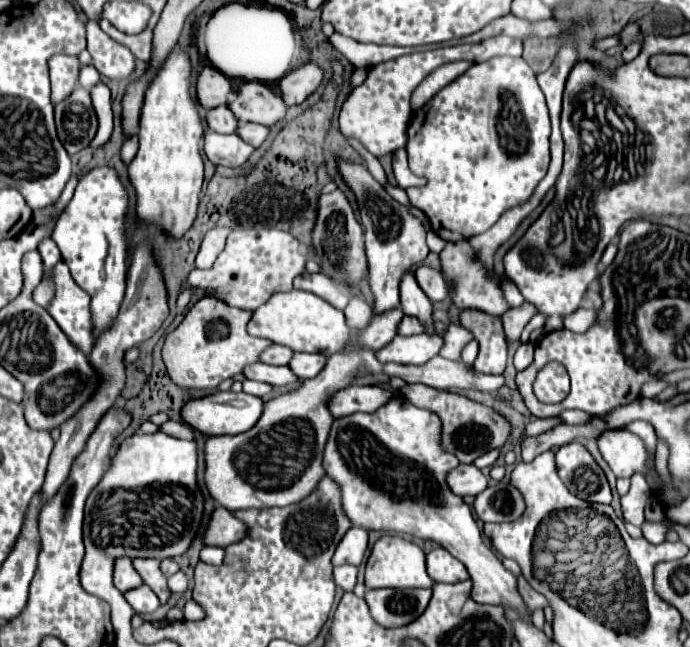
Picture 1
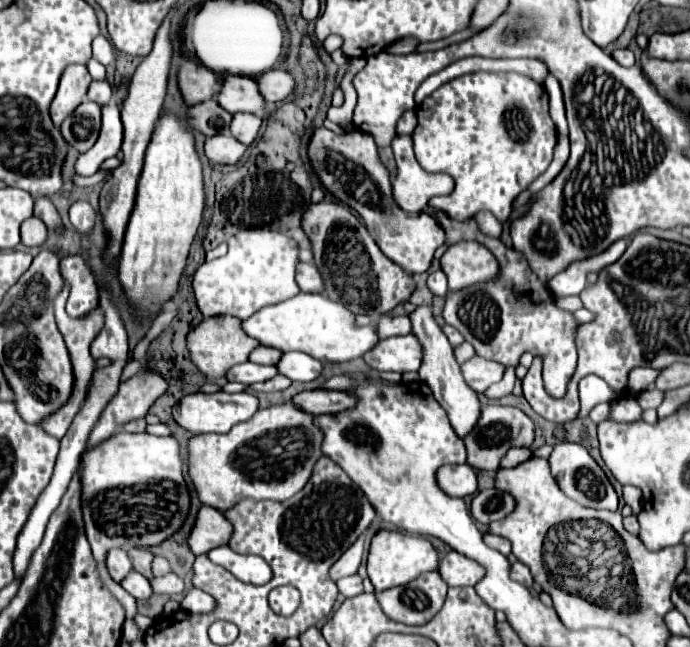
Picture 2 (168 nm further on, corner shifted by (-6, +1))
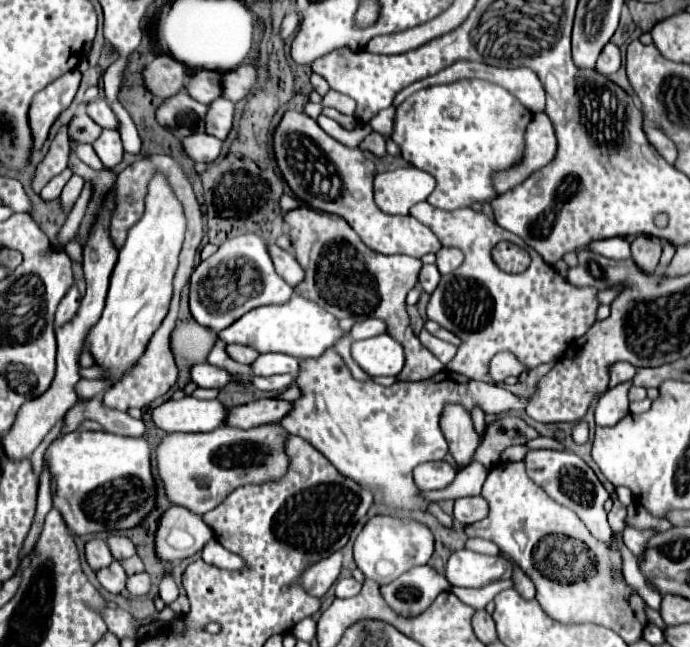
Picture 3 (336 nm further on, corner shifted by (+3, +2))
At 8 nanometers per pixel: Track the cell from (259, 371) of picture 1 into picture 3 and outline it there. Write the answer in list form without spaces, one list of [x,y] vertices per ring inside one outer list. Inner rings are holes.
[[[201,363],[201,365],[193,367],[191,379],[199,387],[219,387],[219,389],[223,389],[227,383],[239,381],[239,375],[233,375],[233,373],[229,373],[229,371],[221,369],[221,367],[211,365],[211,363]]]

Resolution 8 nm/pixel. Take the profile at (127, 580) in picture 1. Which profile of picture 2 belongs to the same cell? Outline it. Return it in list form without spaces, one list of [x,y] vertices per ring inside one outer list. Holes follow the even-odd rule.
[[[112,548],[108,554],[106,554],[106,568],[112,576],[114,582],[120,582],[130,570],[132,570],[132,562],[126,554],[126,550],[122,548]]]

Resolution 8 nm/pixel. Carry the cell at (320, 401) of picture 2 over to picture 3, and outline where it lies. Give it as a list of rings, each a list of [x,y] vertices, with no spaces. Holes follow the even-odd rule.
[[[259,399],[247,405],[233,407],[233,415],[229,415],[229,423],[233,427],[255,427],[261,423],[281,421],[293,409],[291,401],[283,399]]]

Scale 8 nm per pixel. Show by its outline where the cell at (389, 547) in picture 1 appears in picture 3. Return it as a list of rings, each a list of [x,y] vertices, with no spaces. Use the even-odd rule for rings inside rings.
[[[371,517],[353,545],[355,563],[365,575],[379,585],[387,585],[395,581],[399,575],[409,571],[409,567],[425,565],[433,555],[433,535],[431,531],[417,523],[405,519],[391,519],[391,517]]]

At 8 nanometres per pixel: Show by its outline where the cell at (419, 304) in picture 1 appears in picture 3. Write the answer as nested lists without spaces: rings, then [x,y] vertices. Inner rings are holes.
[[[447,403],[443,407],[439,425],[449,443],[449,453],[461,467],[469,465],[479,443],[479,435],[473,427],[471,413],[459,403]]]

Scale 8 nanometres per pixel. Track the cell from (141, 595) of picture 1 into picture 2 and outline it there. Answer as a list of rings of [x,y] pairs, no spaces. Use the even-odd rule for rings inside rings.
[[[130,570],[130,576],[126,576],[126,580],[122,580],[120,586],[122,586],[126,592],[130,592],[136,600],[148,600],[148,598],[152,596],[150,582],[148,582],[142,574],[138,574],[138,572],[134,572],[134,570]]]

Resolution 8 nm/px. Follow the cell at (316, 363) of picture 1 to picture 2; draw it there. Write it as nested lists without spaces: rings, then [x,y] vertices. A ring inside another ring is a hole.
[[[286,352],[282,354],[282,360],[278,360],[276,368],[278,374],[288,376],[294,382],[310,382],[322,372],[322,362],[302,352]]]

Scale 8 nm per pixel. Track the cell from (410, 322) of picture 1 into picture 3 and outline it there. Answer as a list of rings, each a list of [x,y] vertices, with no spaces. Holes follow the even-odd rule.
[[[365,319],[361,323],[355,323],[353,329],[349,331],[353,341],[359,339],[369,339],[369,337],[377,337],[381,333],[387,333],[387,325],[381,319]]]

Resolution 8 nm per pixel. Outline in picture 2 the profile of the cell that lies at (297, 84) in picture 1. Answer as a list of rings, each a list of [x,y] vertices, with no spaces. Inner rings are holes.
[[[284,68],[264,72],[262,76],[256,76],[254,80],[266,102],[282,102],[294,90],[294,78]]]

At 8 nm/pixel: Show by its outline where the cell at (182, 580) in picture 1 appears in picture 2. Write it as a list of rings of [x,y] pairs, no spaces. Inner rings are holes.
[[[176,574],[150,578],[150,586],[154,586],[154,594],[168,594],[168,596],[176,596],[184,590],[184,582]]]

